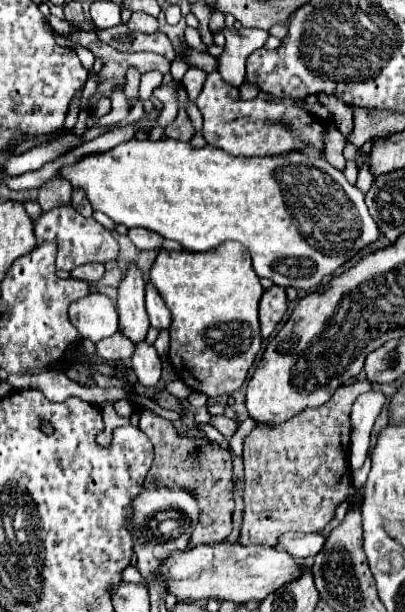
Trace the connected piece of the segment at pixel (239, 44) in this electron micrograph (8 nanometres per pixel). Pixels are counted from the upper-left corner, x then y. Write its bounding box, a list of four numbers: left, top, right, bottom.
[218,28,268,88]

